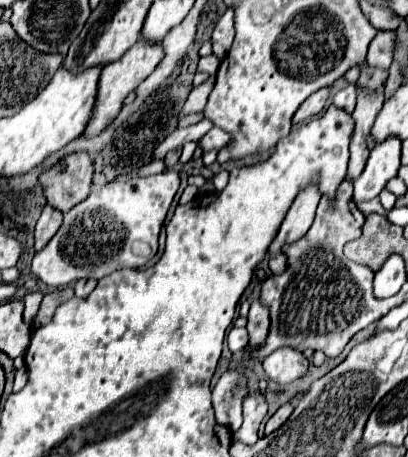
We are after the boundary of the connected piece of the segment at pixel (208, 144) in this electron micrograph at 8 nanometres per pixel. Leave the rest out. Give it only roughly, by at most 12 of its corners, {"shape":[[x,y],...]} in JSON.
{"shape":[[213,126],[201,138],[203,152],[227,148],[231,134]]}

